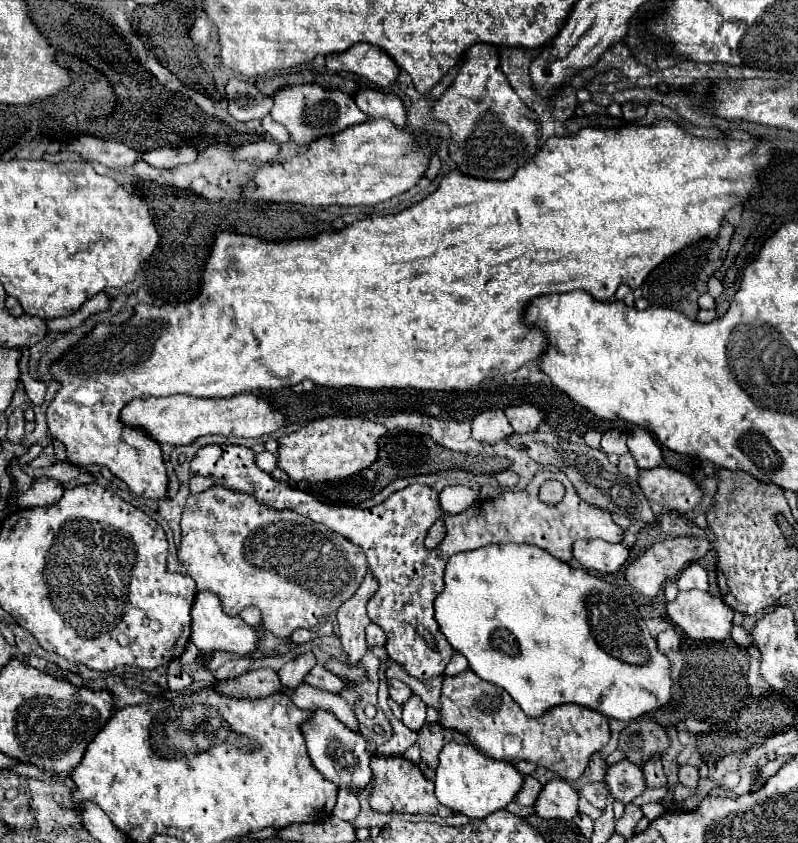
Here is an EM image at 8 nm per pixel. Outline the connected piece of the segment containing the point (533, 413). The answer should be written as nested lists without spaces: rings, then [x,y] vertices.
[[[532,405],[508,407],[506,417],[516,433],[530,433],[532,429],[536,429],[544,421],[544,413]]]

